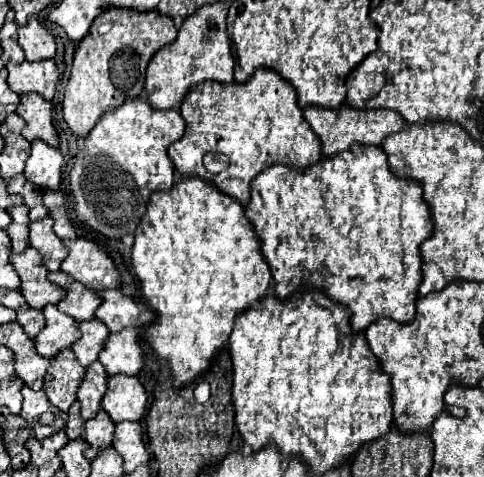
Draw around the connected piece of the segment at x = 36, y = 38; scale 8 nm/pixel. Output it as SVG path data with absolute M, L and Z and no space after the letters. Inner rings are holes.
M30 19L28 25L18 29L18 41L28 61L52 59L56 53L54 37L36 19Z

